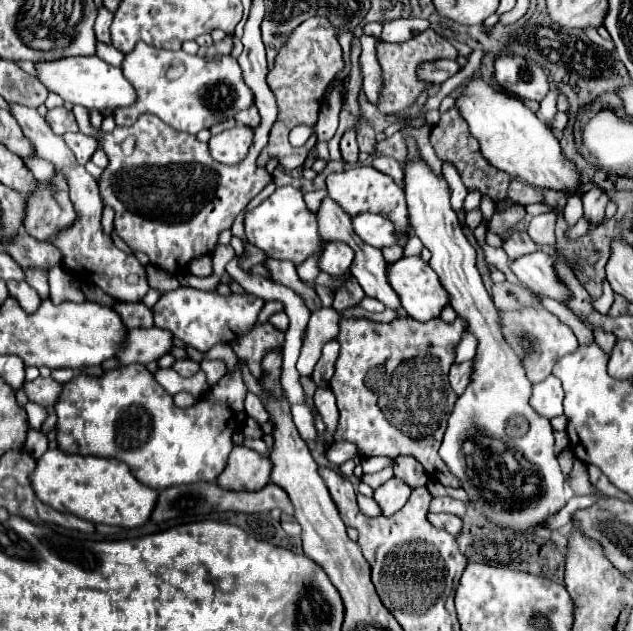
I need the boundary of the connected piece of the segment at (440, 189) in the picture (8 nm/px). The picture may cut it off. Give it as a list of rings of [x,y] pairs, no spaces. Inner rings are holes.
[[[408,161],[404,173],[406,173],[404,191],[414,233],[432,253],[430,267],[438,273],[440,283],[444,285],[450,297],[452,309],[458,313],[458,317],[462,317],[468,323],[466,331],[478,339],[476,355],[472,359],[474,367],[472,381],[468,383],[468,389],[458,397],[454,405],[438,453],[442,461],[448,465],[450,473],[460,479],[460,487],[468,495],[466,505],[480,511],[496,527],[508,525],[508,529],[518,537],[530,535],[534,533],[534,529],[544,527],[546,521],[566,505],[564,498],[566,479],[556,459],[552,425],[546,417],[540,417],[530,407],[532,383],[524,373],[524,365],[520,365],[520,357],[516,357],[516,353],[508,349],[508,341],[504,341],[500,329],[500,311],[494,307],[492,297],[488,295],[482,277],[474,265],[476,251],[462,233],[462,225],[454,209],[450,207],[450,191],[444,177],[436,177],[424,161]],[[478,431],[484,431],[490,439],[504,441],[510,449],[518,451],[526,461],[530,461],[536,467],[540,479],[522,479],[520,481],[522,485],[512,485],[512,489],[506,485],[480,487],[482,481],[472,479],[472,473],[468,471],[462,453],[462,443],[474,437]]]

